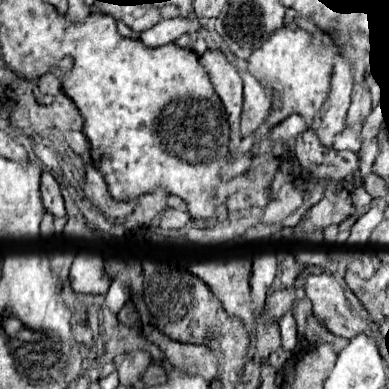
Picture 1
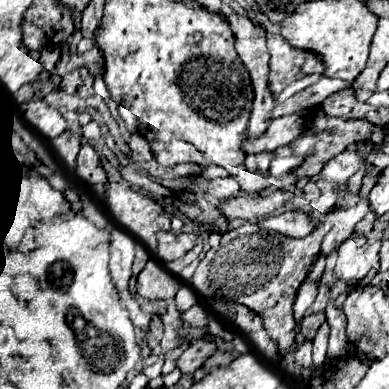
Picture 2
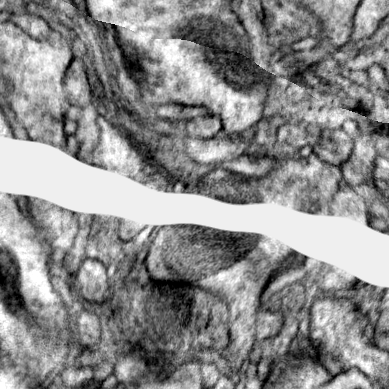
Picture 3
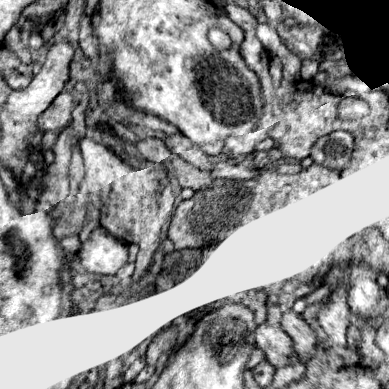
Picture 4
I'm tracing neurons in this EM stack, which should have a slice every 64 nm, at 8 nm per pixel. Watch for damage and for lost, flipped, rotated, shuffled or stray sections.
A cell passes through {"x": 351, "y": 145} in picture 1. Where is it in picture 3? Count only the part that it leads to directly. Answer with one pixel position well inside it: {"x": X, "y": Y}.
{"x": 358, "y": 77}

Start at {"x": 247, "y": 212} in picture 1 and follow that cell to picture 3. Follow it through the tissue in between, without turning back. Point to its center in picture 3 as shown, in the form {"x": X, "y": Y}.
{"x": 213, "y": 153}

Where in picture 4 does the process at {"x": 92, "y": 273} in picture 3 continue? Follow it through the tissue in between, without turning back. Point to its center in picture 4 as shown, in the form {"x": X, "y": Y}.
{"x": 104, "y": 256}

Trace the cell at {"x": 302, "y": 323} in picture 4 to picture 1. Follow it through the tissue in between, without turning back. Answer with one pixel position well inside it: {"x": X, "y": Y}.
{"x": 280, "y": 302}

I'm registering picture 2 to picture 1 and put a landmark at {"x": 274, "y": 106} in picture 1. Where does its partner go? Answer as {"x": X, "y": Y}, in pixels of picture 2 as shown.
{"x": 303, "y": 73}

